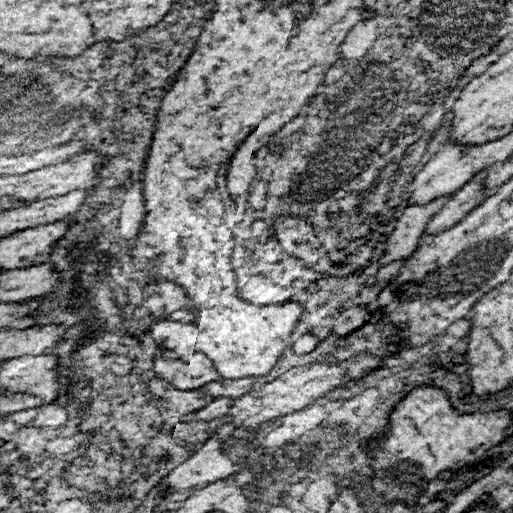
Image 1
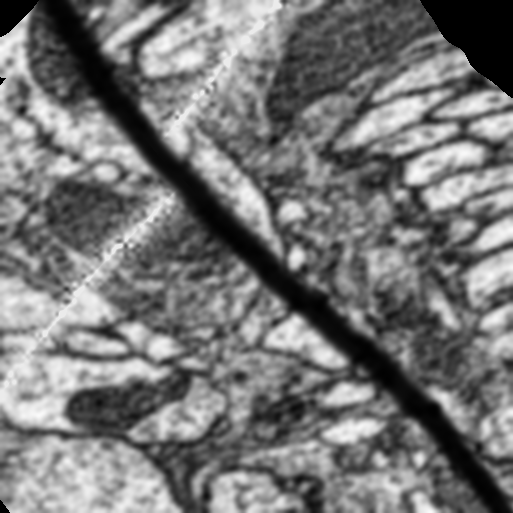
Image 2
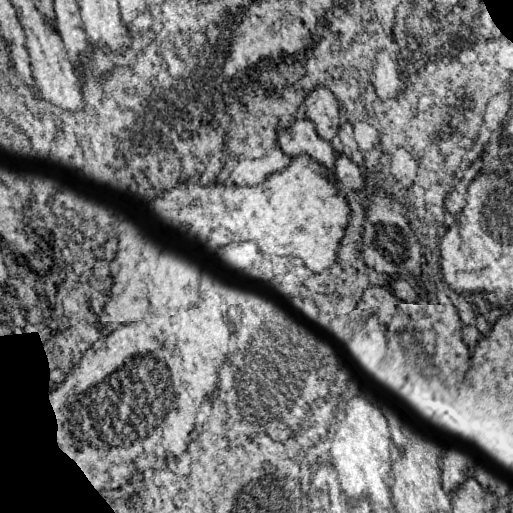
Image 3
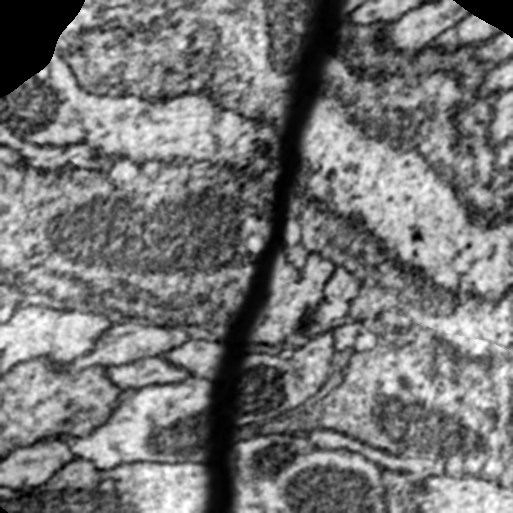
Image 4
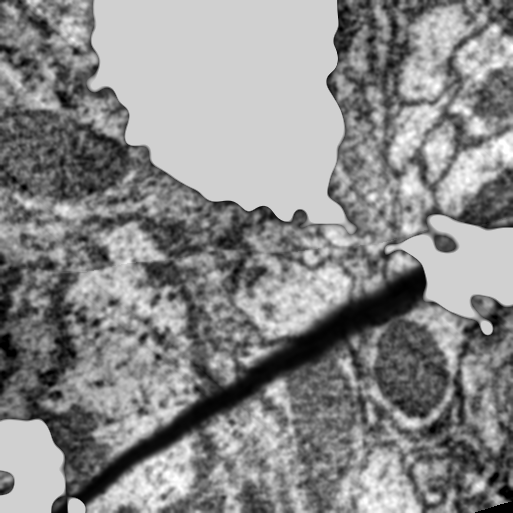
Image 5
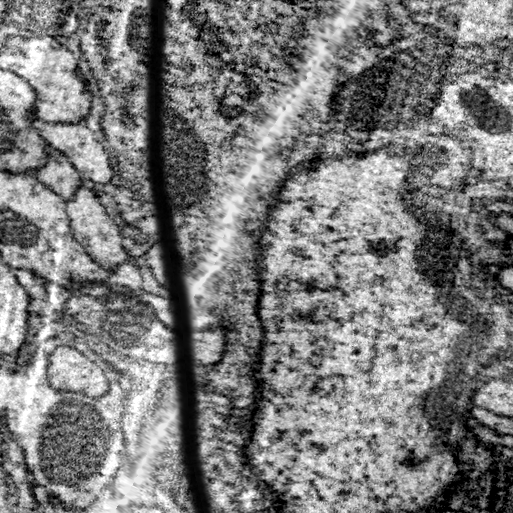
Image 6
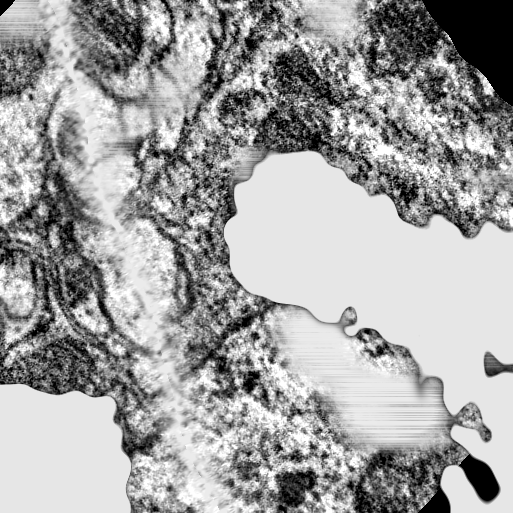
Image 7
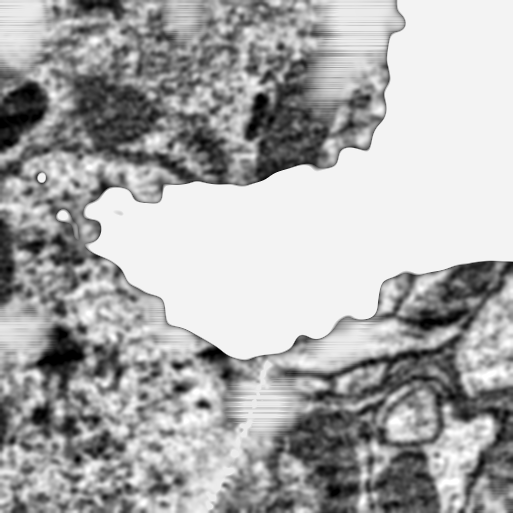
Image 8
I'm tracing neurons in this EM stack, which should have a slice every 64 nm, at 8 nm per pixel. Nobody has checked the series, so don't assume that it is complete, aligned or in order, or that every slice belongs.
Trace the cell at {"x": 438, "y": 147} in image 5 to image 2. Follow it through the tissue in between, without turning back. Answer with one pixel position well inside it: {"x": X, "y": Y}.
{"x": 96, "y": 343}

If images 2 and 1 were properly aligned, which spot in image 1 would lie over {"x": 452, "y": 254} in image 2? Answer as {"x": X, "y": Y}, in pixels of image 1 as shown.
{"x": 39, "y": 339}

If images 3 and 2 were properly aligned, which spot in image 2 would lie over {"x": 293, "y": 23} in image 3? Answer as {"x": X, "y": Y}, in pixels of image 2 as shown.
{"x": 445, "y": 365}

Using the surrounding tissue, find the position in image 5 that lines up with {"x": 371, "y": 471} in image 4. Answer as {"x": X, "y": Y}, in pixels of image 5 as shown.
{"x": 377, "y": 385}

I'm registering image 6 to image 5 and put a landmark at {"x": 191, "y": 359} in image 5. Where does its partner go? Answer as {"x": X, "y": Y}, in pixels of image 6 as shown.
{"x": 280, "y": 316}

